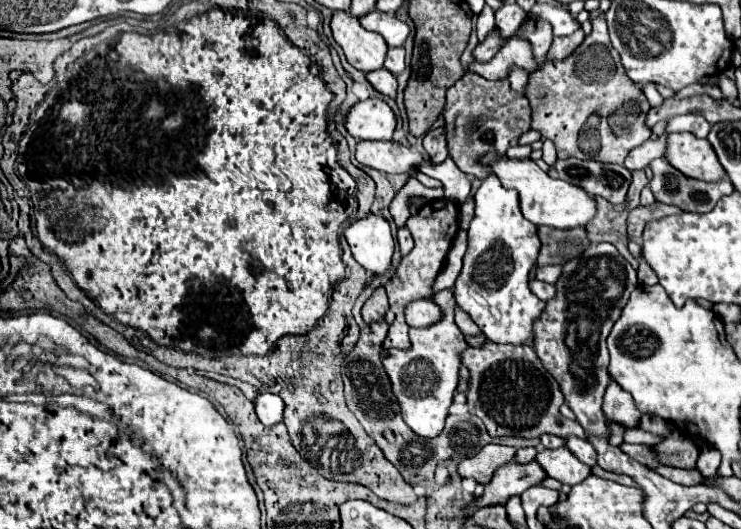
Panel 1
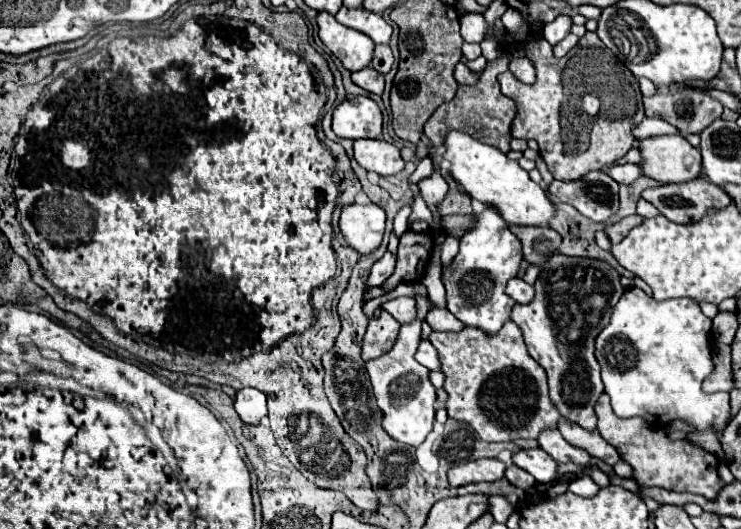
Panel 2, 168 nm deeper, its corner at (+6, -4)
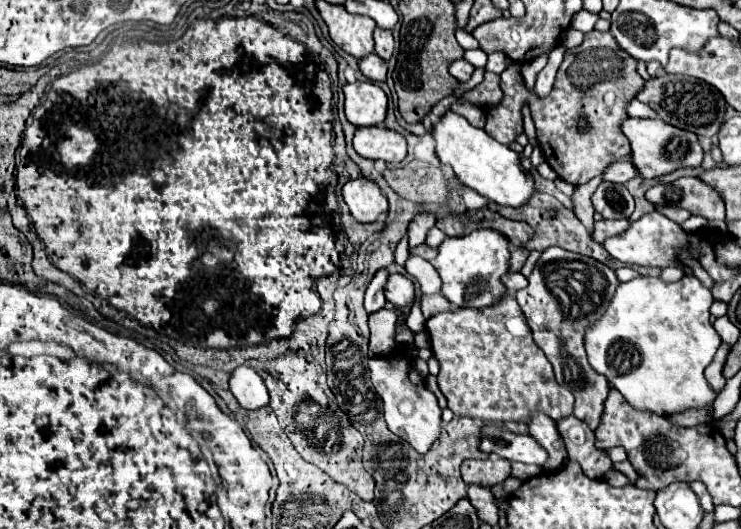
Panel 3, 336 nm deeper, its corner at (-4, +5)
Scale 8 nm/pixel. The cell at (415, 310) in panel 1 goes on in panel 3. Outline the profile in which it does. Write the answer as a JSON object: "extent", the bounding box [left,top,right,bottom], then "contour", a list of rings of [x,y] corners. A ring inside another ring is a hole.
{"extent":[385,272,415,310],"contour":[[[391,272],[387,278],[387,286],[385,286],[385,298],[397,308],[403,310],[415,294],[415,284],[411,278],[407,278],[401,272]]]}

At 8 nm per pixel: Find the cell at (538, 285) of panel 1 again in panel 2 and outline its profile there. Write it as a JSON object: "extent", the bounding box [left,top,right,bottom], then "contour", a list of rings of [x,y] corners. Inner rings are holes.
{"extent":[505,277,535,303],"contour":[[[519,277],[509,279],[505,291],[507,291],[507,295],[511,295],[517,303],[529,303],[529,301],[533,301],[533,295],[535,295],[533,285],[525,283],[525,281],[519,279]]]}

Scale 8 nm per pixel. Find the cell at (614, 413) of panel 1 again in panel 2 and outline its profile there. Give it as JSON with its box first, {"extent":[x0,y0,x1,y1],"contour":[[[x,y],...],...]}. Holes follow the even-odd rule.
{"extent":[595,393,723,499],"contour":[[[605,393],[595,403],[595,413],[599,419],[597,429],[599,429],[601,437],[607,443],[611,443],[613,447],[617,447],[617,451],[621,453],[621,459],[633,467],[635,479],[639,485],[647,485],[647,487],[657,485],[657,487],[671,489],[671,491],[699,493],[707,499],[715,499],[715,495],[723,487],[723,483],[719,481],[719,475],[717,475],[717,457],[707,453],[705,449],[691,445],[685,439],[671,441],[663,429],[649,427],[647,421],[641,417],[629,417],[629,419],[617,417],[611,409],[609,395],[605,395]]]}

